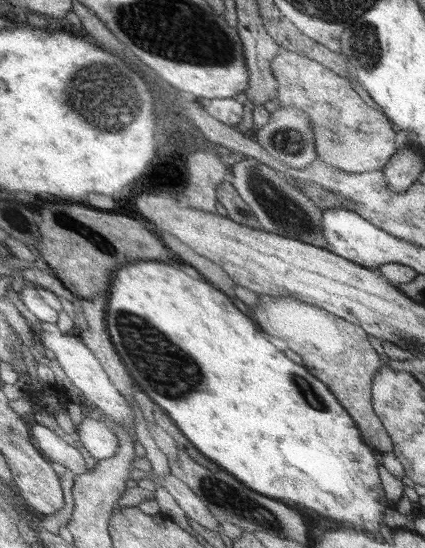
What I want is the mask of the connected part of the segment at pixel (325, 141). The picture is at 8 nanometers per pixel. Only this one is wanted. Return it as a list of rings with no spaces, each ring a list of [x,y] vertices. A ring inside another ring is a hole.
[[[281,46],[273,62],[279,81],[278,102],[282,108],[298,106],[315,122],[319,158],[347,173],[384,171],[399,153],[397,128],[384,112],[373,109],[339,73],[309,56]]]

